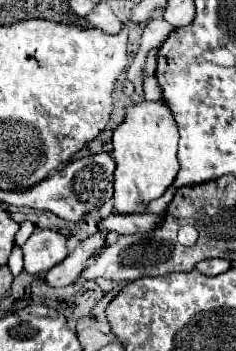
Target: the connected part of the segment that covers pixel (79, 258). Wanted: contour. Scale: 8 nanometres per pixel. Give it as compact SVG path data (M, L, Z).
M93 233L89 235L85 241L81 241L81 245L69 253L69 257L65 261L61 261L57 267L53 267L45 279L49 285L53 287L65 287L71 285L79 279L79 275L85 271L87 261L91 257L95 257L95 251L105 249L109 245L109 239L103 233Z

